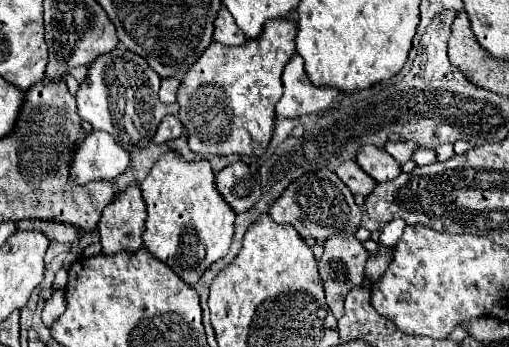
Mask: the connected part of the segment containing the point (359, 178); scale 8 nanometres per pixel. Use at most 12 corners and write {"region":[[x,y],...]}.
{"region":[[345,161],[335,171],[351,189],[367,197],[375,181],[355,163]]}

